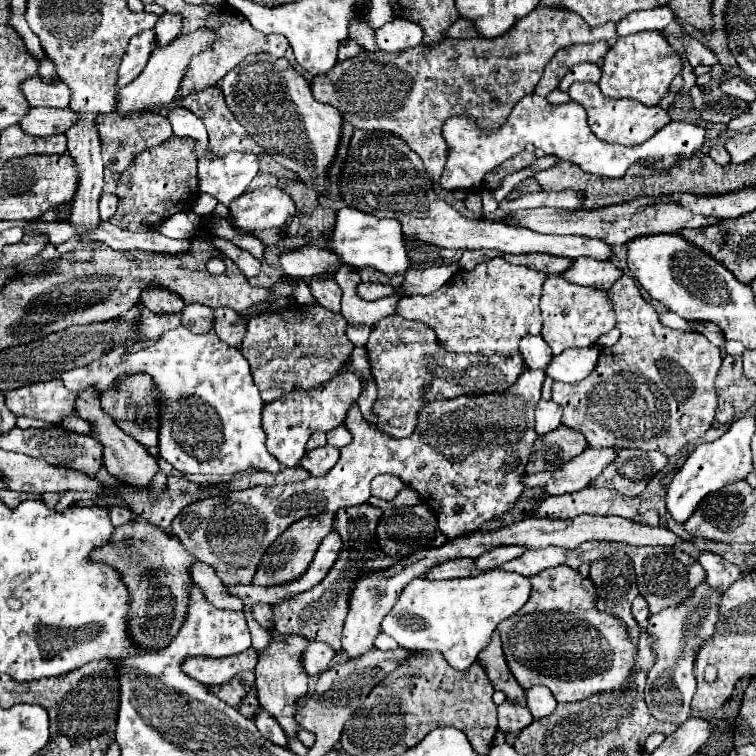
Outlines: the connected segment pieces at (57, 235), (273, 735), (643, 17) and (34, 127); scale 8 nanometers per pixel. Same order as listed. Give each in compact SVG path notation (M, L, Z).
M63 220L63 222L33 222L25 228L25 232L47 232L51 244L63 244L67 240L73 238L73 224L69 220Z
M263 708L257 712L257 716L253 718L255 726L259 728L259 732L271 740L273 744L281 744L283 748L287 748L287 736L283 732L283 728L277 724L277 720L273 720L273 716L269 716L269 712L265 712Z
M661 6L648 10L637 10L627 14L619 24L617 24L617 34L635 34L643 30L663 30L671 20L673 12L667 6Z
M29 108L19 126L31 136L51 136L63 134L71 124L77 122L77 118L77 112L71 112L69 108Z

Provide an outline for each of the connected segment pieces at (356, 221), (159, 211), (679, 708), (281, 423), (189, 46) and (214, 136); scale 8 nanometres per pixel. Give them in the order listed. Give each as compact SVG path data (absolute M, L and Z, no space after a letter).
M341 208L337 212L337 220L333 226L333 232L327 236L325 248L335 252L343 264L351 268L363 268L369 266L373 270L379 270L387 276L403 274L409 268L409 258L405 252L401 226L395 220L379 220L369 214L361 214L355 208Z
M171 136L165 144L139 152L133 164L119 174L117 196L121 202L111 222L129 232L145 232L177 212L189 212L197 194L197 156L193 152L193 140Z
M703 580L701 584L697 584L689 600L683 600L683 604L679 606L665 608L649 618L647 632L653 638L655 664L647 674L645 702L649 704L649 710L657 720L673 722L679 726L689 718L689 704L695 694L695 656L701 644L705 644L705 640L713 638L715 634L721 596L723 592L717 592L717 588L709 588L709 584Z
M347 364L345 370L339 370L331 380L327 380L323 386L315 390L293 390L271 404L265 404L263 416L261 416L261 426L267 434L267 450L287 468L297 466L299 458L305 454L305 444L309 436L317 430L329 432L343 424L349 408L357 402L361 394L361 382L355 374L353 364Z
M201 28L189 36L179 36L177 40L173 40L173 44L169 44L165 48L155 48L151 52L151 58L149 58L147 66L143 68L143 72L131 84L127 84L125 88L121 88L117 92L117 112L127 116L131 112L141 114L141 112L149 112L153 108L169 106L179 94L179 84L185 74L185 68L189 66L191 56L199 54L207 46L211 46L213 38L215 38L215 34L209 28Z
M219 86L193 92L191 96L181 98L179 104L183 108L189 108L195 116L203 120L209 132L211 150L217 156L225 156L229 152L253 152L253 154L263 152L255 144L255 140L247 134L247 130L229 112Z

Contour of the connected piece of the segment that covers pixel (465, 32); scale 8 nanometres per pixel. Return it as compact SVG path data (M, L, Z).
M457 20L449 30L447 36L451 38L475 38L479 36L477 28L473 28L473 24L469 24L469 20Z

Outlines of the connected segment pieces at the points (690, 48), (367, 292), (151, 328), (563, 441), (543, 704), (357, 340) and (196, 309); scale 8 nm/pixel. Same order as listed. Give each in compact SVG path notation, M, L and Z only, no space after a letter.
M687 38L687 46L685 46L685 56L689 60L689 64L695 68L699 64L705 64L705 66L715 66L719 62L719 58L709 50L705 48L699 40L695 38Z
M359 284L357 286L357 296L361 296L363 300L377 300L377 298L383 298L395 292L397 288L385 286L385 284Z
M143 308L141 322L135 326L143 338L157 338L165 330L173 330L181 326L181 314L153 314Z
M559 426L557 430L543 434L535 440L531 460L525 468L527 474L557 470L567 464L573 456L581 454L587 448L587 440L581 432L569 430L567 426Z
M533 686L533 688L529 688L525 694L527 694L527 708L531 710L533 718L549 716L549 714L555 710L555 706L557 706L557 700L555 700L553 694L549 692L549 688Z
M347 324L347 338L355 344L355 346L365 346L367 338L369 338L371 326L357 326L357 324Z
M189 304L183 308L183 326L187 326L191 332L209 332L213 328L213 310L209 306L201 304Z

